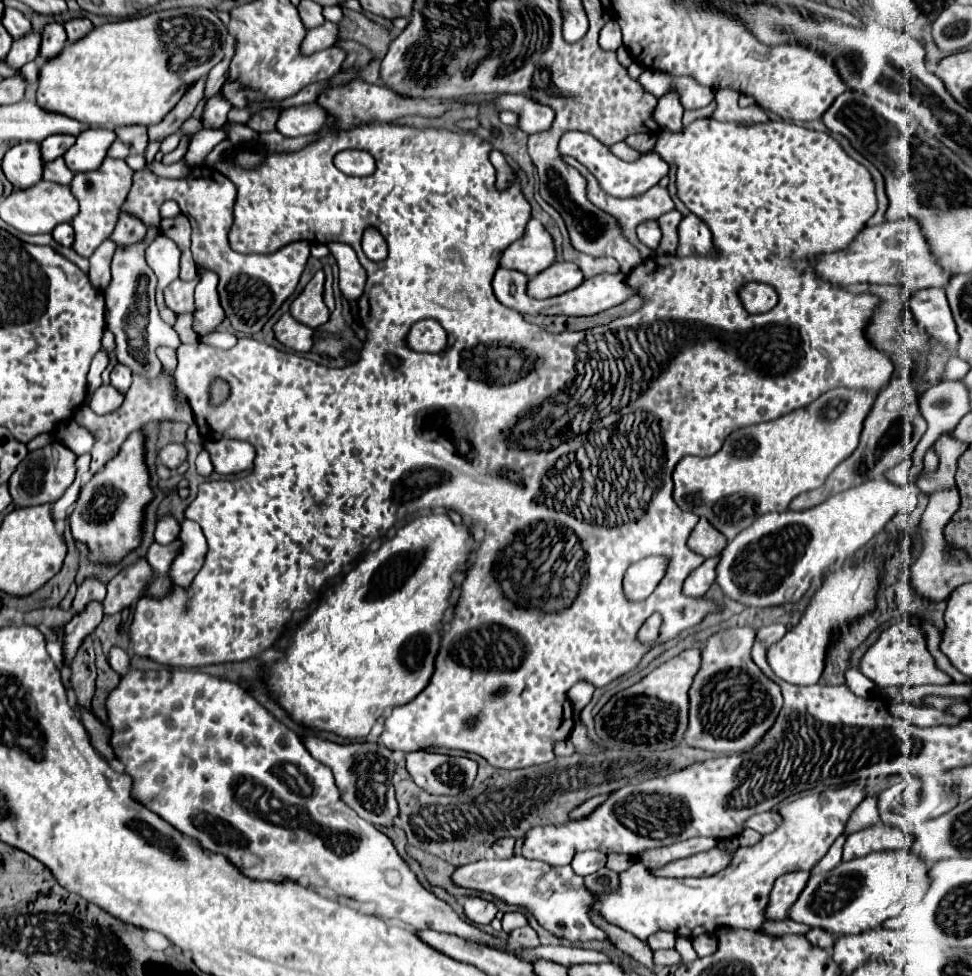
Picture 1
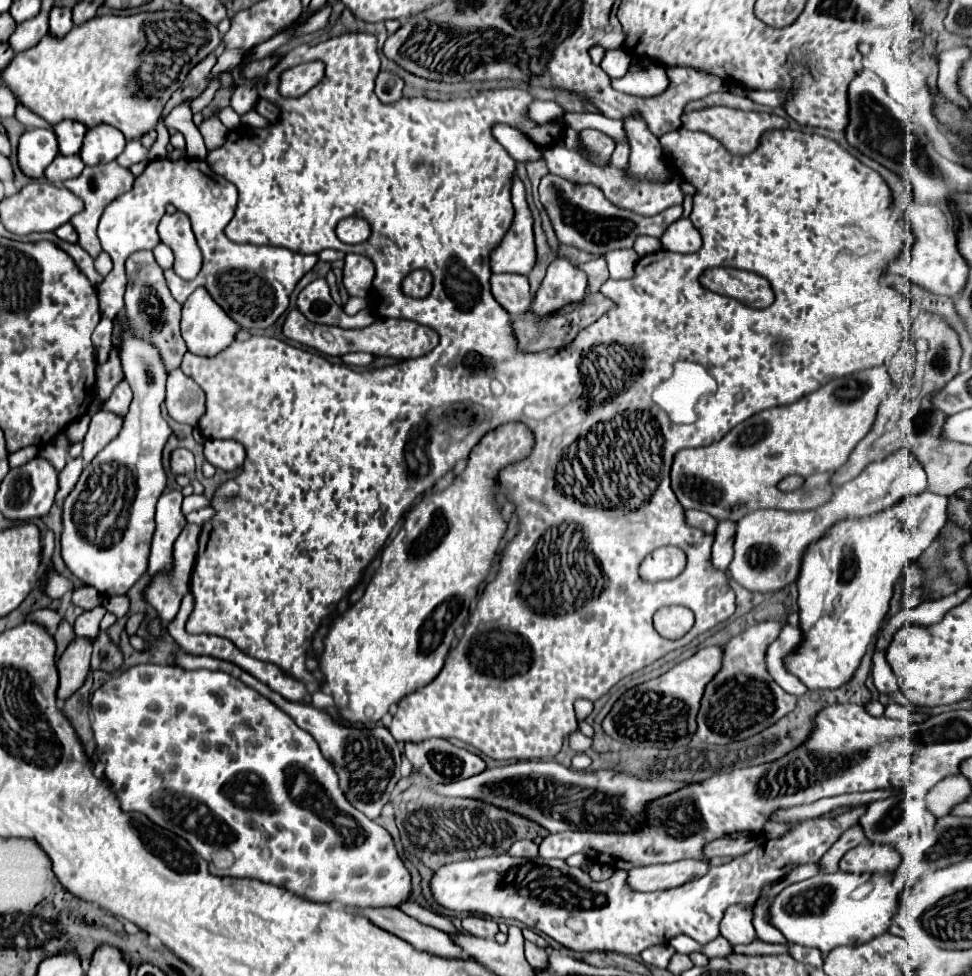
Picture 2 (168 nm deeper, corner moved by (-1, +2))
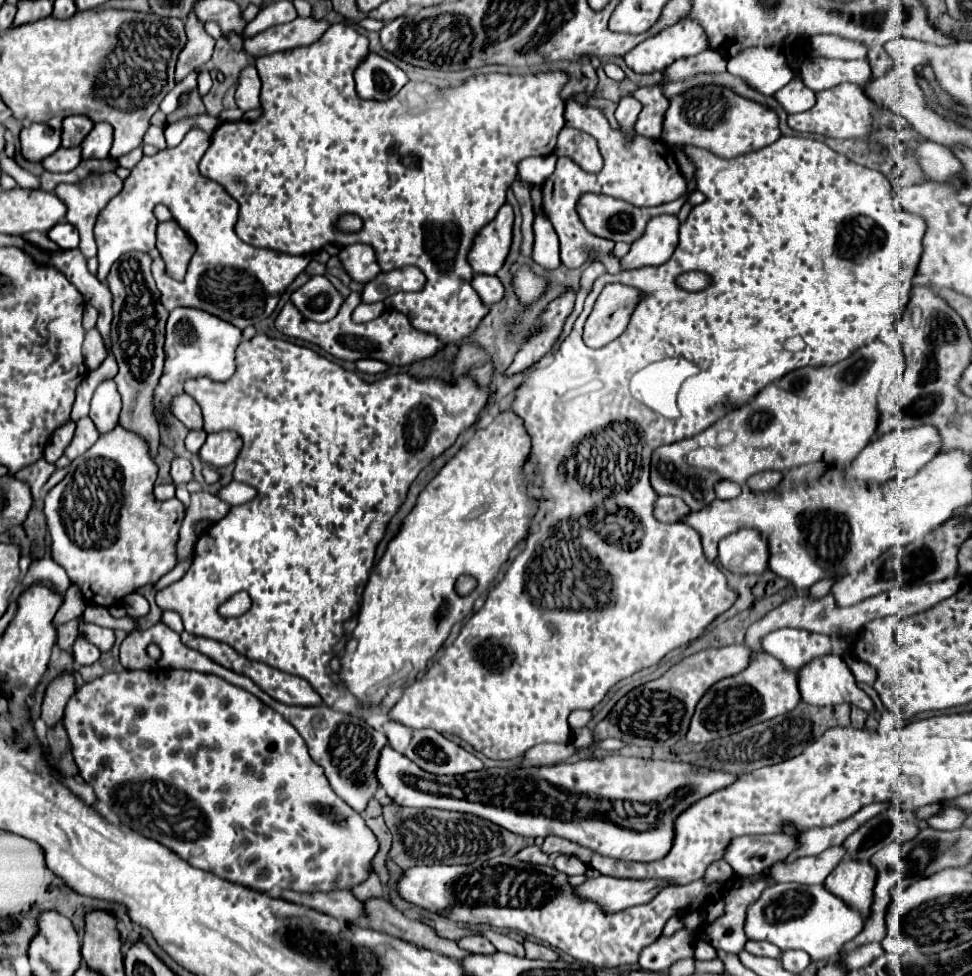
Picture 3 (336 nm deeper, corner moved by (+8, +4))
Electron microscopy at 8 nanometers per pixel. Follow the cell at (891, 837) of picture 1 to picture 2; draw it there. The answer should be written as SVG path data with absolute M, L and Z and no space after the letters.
M862 842L854 850L848 850L840 860L842 872L894 872L898 870L902 856L892 844Z

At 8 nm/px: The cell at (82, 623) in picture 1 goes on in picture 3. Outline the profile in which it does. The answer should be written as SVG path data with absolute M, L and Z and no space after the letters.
M63 674L49 684L41 706L41 718L49 728L53 728L63 718L65 704L73 696L73 692L75 692L75 684L71 674Z

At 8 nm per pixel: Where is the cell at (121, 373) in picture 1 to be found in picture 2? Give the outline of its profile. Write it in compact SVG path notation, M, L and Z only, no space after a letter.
M122 380L122 382L114 388L112 396L106 400L104 408L110 410L110 412L116 412L116 414L120 414L120 416L124 416L124 414L128 412L130 402L132 402L132 390L130 390L130 384L128 384L126 380Z

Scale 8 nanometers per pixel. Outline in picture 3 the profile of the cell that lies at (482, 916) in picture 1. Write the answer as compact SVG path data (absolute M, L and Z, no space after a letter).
M483 936L463 938L463 940L459 940L459 948L469 954L493 954L495 952L495 946Z

